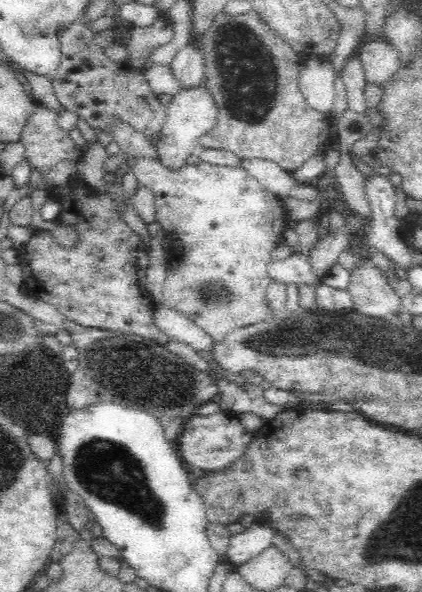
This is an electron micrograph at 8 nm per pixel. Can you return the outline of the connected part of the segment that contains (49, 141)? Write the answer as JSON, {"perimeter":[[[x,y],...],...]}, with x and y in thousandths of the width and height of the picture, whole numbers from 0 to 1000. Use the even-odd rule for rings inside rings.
{"perimeter":[[[90,181],[85,191],[71,198],[66,211],[57,215],[47,242],[62,252],[62,269],[81,285],[100,285],[100,292],[133,279],[147,269],[194,269],[180,258],[175,238],[152,221],[133,215],[137,191],[109,181]]]}

